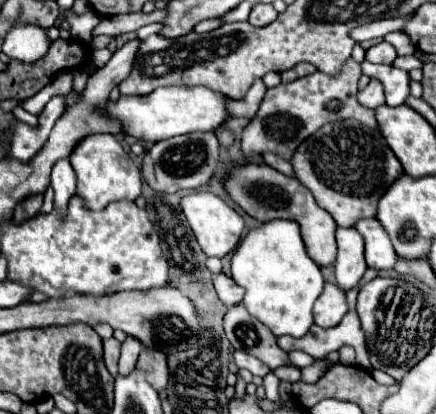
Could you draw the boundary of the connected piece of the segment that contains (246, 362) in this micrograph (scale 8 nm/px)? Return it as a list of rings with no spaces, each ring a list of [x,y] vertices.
[[[236,351],[234,353],[234,363],[238,365],[238,369],[248,369],[252,375],[258,375],[258,377],[264,377],[270,371],[256,357],[252,357],[252,355],[244,353],[244,351]]]

